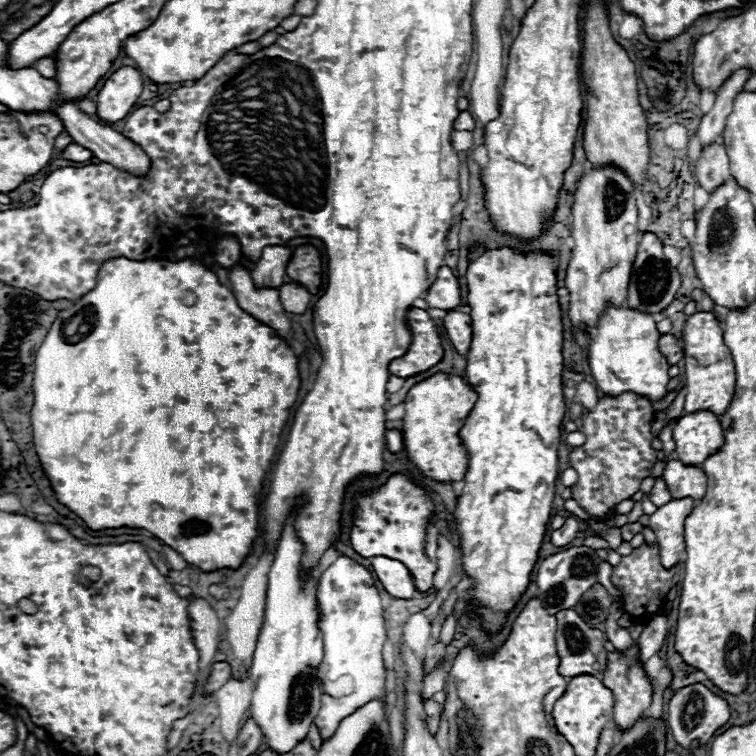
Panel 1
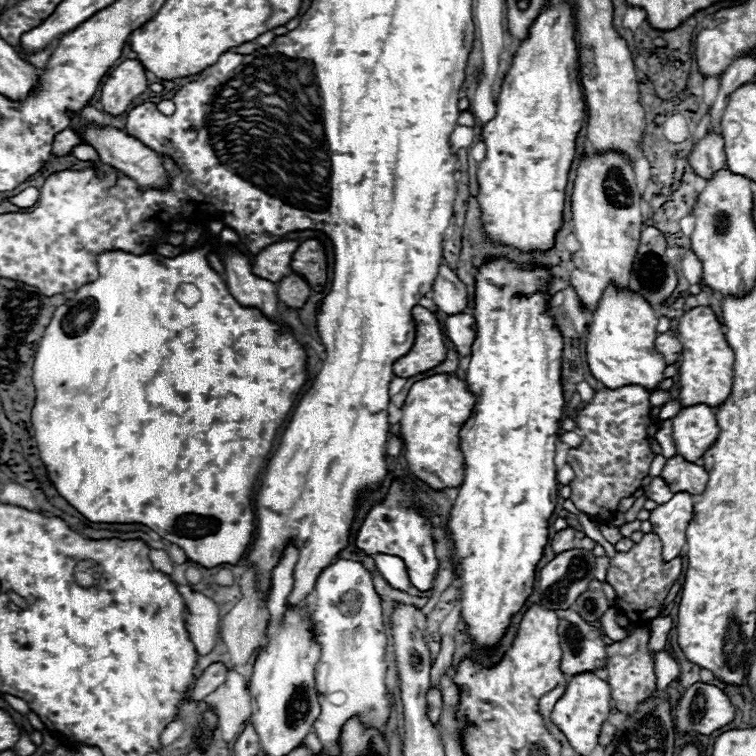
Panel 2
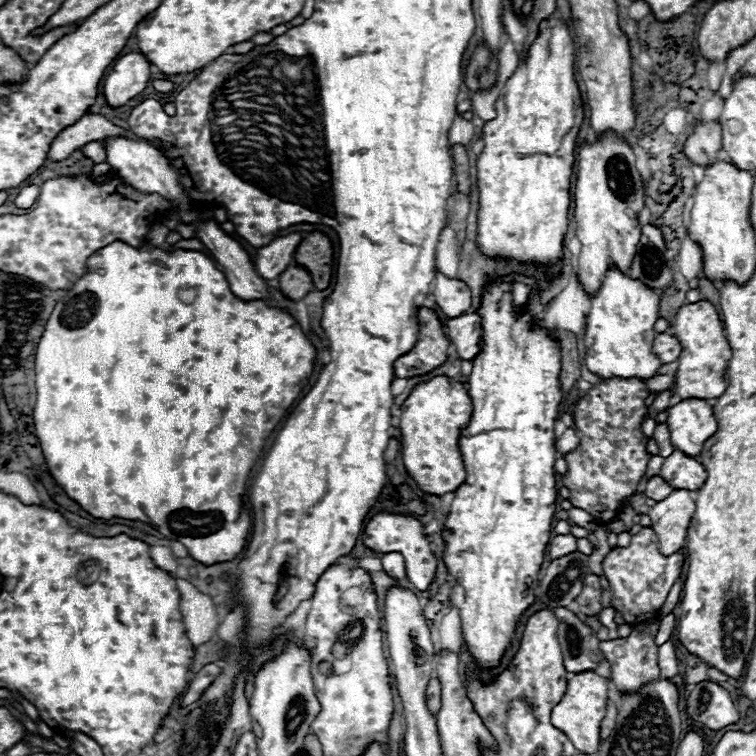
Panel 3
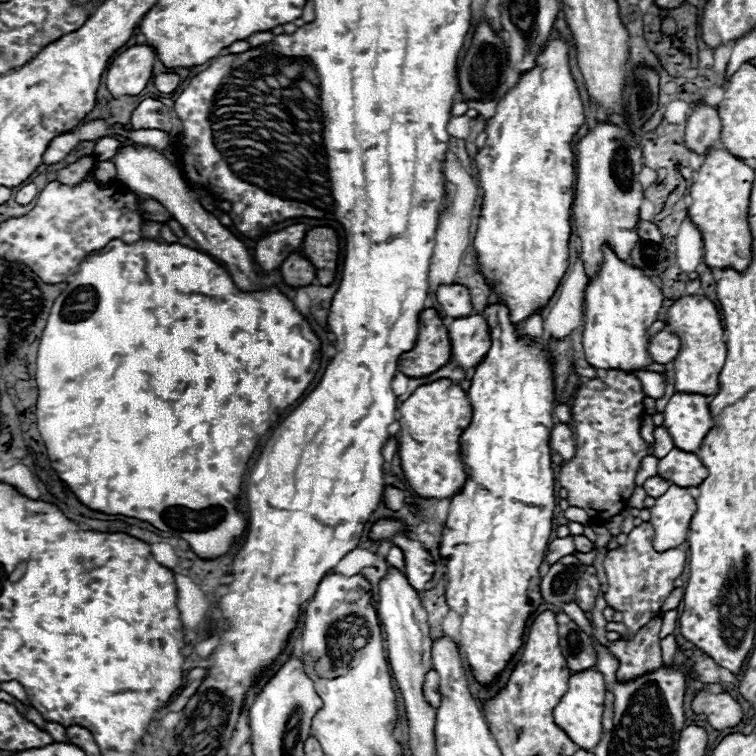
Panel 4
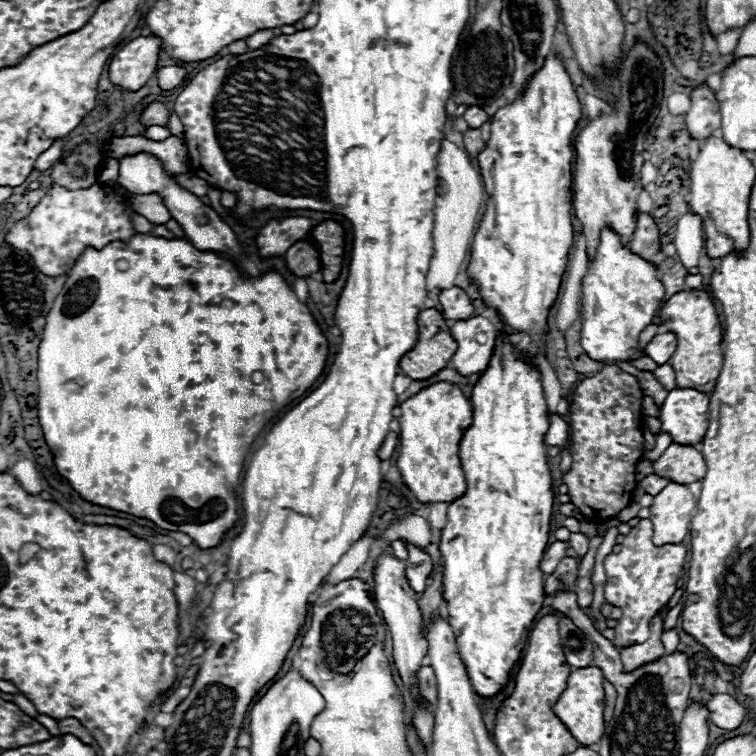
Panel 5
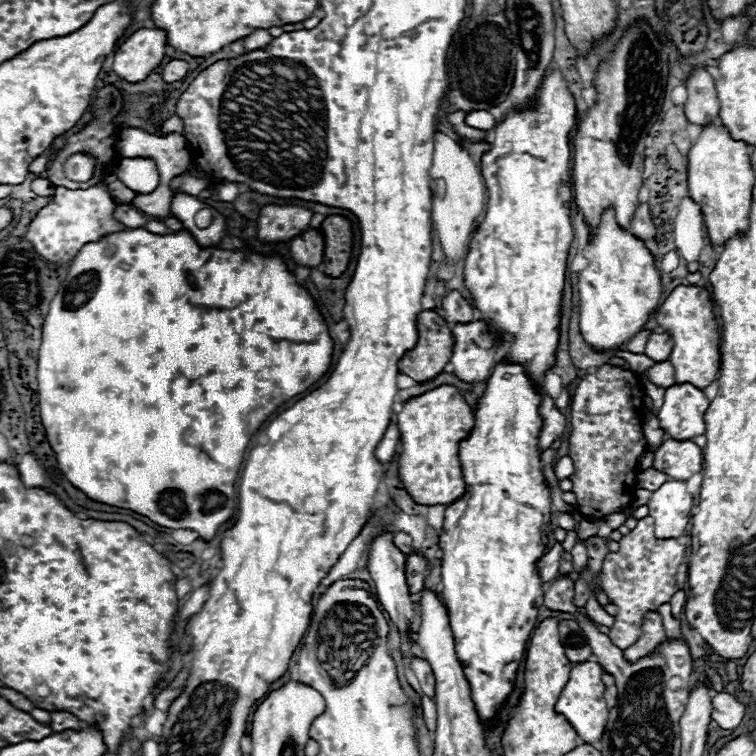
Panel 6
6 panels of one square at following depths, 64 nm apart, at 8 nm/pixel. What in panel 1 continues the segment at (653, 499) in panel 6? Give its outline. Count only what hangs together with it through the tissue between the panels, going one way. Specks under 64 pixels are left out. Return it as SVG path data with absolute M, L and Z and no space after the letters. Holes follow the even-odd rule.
M692 498L670 500L650 514L650 528L660 544L660 558L664 568L672 568L684 556L684 520L694 508Z

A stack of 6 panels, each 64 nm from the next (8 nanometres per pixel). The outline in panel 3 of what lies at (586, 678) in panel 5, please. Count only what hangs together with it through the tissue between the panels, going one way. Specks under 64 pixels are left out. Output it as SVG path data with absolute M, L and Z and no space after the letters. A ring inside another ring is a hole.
M596 672L574 674L568 680L568 690L562 696L560 704L552 708L552 724L568 736L568 740L576 746L578 752L594 754L600 744L600 722L606 714L606 700L608 700L606 678L598 676Z

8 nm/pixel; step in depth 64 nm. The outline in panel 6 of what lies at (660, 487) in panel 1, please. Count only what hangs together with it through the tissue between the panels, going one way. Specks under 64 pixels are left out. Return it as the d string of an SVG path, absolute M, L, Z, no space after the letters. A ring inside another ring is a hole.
M648 468L648 470L642 470L638 472L636 476L636 484L638 488L646 488L650 492L654 492L656 488L660 488L660 484L664 484L664 480L668 480L670 476L660 472L660 470L654 470L654 468Z

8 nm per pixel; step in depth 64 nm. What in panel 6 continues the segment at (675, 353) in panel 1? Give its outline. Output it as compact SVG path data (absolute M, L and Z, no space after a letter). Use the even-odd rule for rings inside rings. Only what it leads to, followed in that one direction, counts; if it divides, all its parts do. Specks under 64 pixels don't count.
M654 332L648 336L646 350L644 350L648 358L652 358L654 362L664 362L668 360L670 352L672 352L672 336L668 332L662 332L662 334Z

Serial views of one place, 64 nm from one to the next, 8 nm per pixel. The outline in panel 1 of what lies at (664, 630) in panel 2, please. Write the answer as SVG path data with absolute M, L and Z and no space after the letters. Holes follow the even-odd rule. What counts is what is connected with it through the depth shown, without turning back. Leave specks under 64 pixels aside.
M654 616L648 620L648 624L642 630L642 636L638 638L642 662L646 662L650 656L660 652L660 648L664 646L666 634L668 634L668 618L666 616Z

